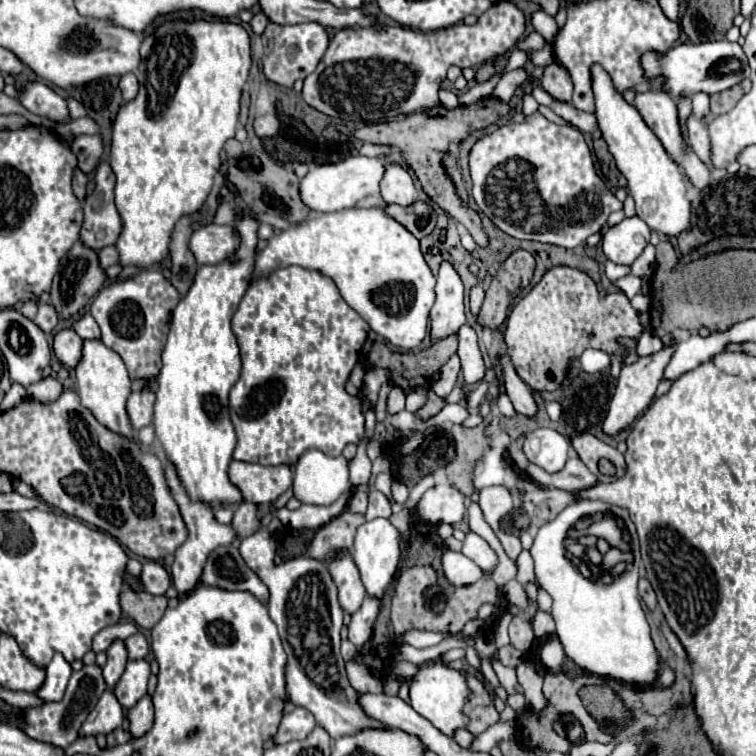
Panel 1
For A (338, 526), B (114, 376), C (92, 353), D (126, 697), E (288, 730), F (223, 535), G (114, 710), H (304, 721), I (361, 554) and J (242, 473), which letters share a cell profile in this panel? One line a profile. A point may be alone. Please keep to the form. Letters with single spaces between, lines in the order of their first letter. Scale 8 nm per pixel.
A
B C
D
E H
F
G
I
J

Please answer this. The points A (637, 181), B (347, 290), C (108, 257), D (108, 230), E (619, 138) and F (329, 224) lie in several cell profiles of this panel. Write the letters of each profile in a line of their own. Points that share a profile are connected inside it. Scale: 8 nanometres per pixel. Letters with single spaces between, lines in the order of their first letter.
A E
B F
C
D

